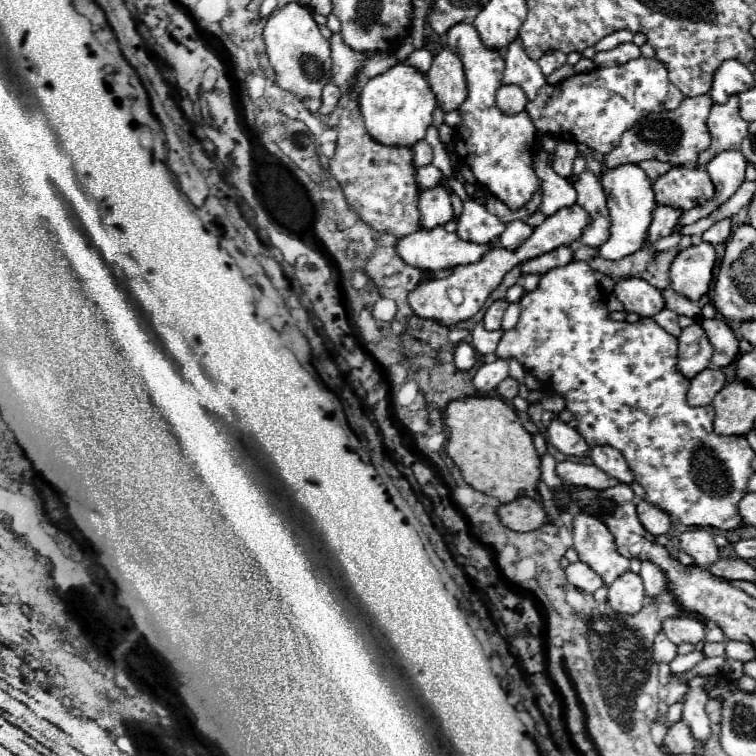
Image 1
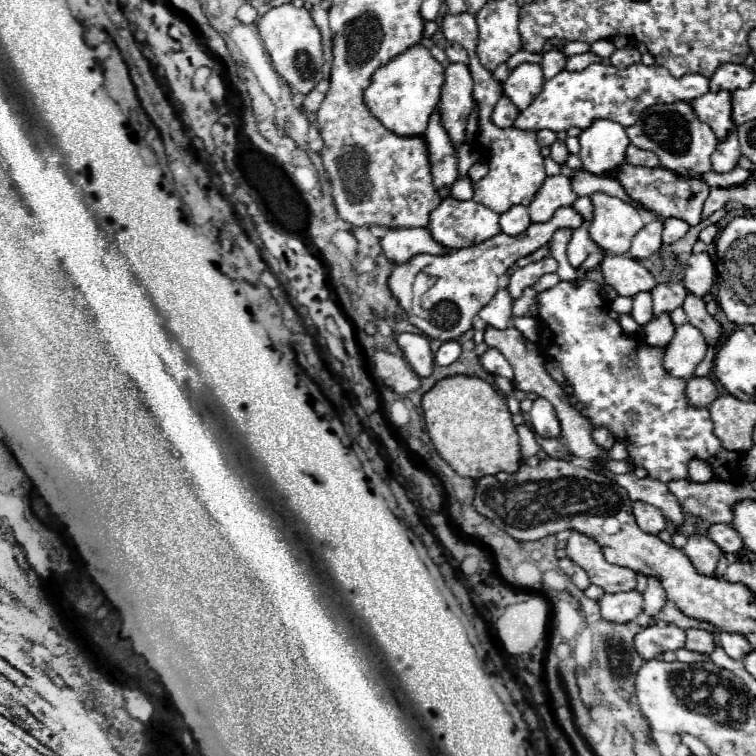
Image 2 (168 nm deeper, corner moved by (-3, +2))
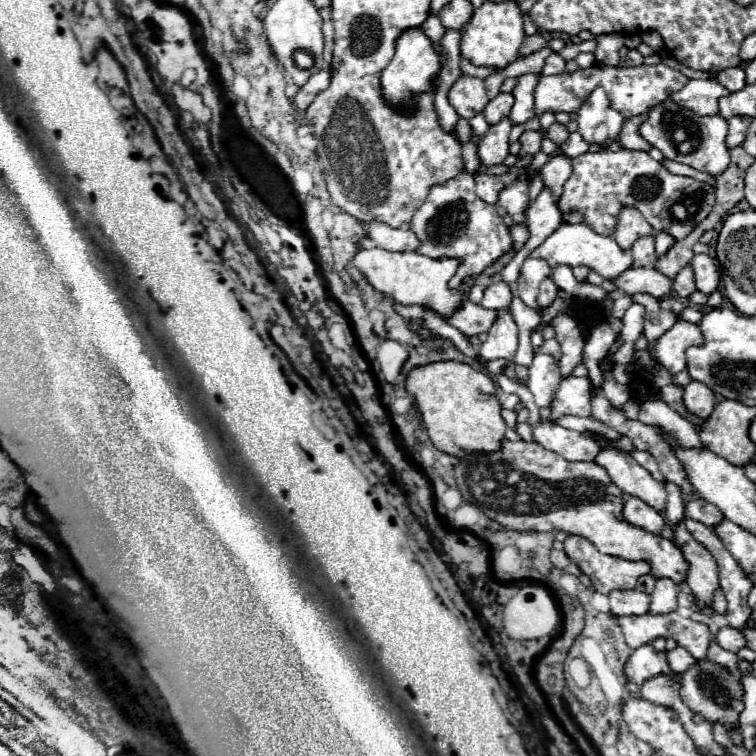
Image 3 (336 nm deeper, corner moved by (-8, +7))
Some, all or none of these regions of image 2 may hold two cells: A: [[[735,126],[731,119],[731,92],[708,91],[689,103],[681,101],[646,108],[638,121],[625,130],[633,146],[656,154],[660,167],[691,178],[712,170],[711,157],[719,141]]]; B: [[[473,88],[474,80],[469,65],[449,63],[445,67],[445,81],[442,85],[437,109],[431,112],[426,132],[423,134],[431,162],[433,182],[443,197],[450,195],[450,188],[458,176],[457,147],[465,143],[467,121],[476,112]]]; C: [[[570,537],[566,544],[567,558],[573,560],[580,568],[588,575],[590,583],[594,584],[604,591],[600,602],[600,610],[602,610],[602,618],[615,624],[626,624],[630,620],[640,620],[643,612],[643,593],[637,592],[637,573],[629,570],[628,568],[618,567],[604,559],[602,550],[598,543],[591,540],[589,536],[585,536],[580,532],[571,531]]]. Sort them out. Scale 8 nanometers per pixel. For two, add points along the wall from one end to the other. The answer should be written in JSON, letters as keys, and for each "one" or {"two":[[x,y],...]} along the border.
{"A":{"two":[[689,102],[693,113],[711,129],[718,141]]},"B":{"two":[[437,108],[441,124],[457,146]]},"C":{"two":[[634,590],[619,591],[605,593]]}}

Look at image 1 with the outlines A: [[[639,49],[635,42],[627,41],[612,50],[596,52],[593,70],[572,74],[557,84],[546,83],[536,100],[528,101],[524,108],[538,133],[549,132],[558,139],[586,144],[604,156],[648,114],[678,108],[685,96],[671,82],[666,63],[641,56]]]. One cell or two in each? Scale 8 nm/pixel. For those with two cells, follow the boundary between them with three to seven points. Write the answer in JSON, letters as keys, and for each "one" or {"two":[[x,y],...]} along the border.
{"A":{"two":[[640,56],[622,63],[596,67]]}}

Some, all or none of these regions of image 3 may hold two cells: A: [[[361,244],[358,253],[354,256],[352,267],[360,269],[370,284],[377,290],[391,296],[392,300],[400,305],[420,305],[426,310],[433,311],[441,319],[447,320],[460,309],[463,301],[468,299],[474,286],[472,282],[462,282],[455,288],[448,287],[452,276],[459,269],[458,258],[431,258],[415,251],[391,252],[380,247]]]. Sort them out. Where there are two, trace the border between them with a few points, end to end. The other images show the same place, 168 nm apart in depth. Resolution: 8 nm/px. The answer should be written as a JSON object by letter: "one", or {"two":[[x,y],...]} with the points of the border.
{"A":"one"}

